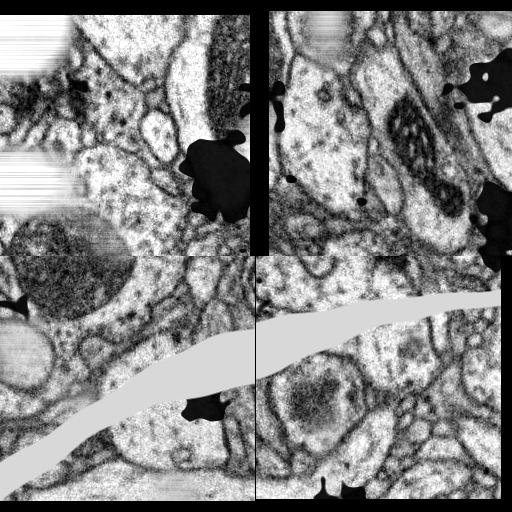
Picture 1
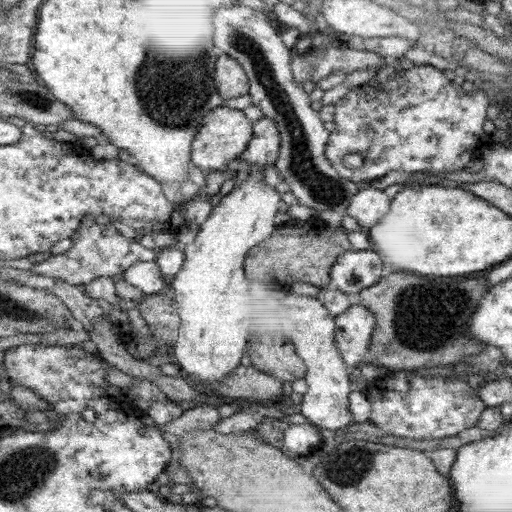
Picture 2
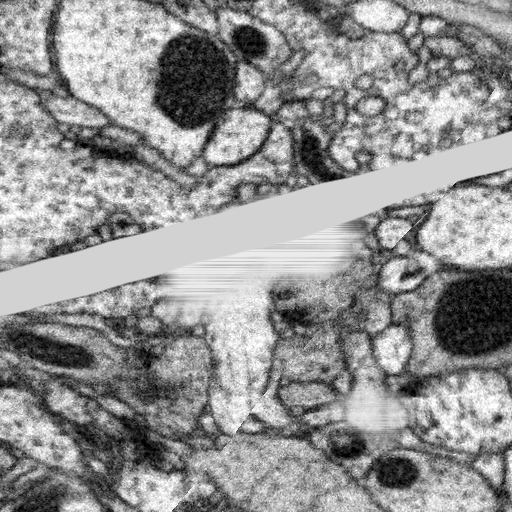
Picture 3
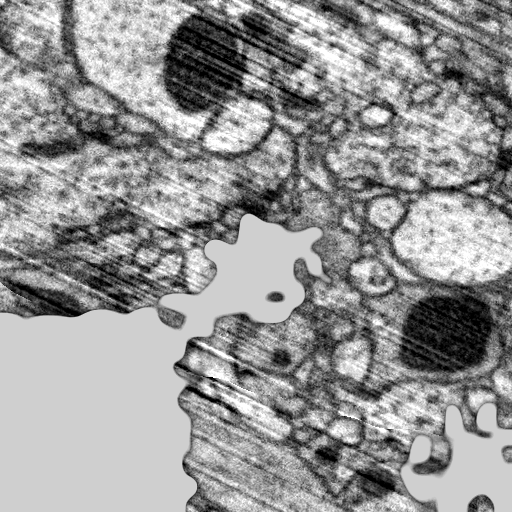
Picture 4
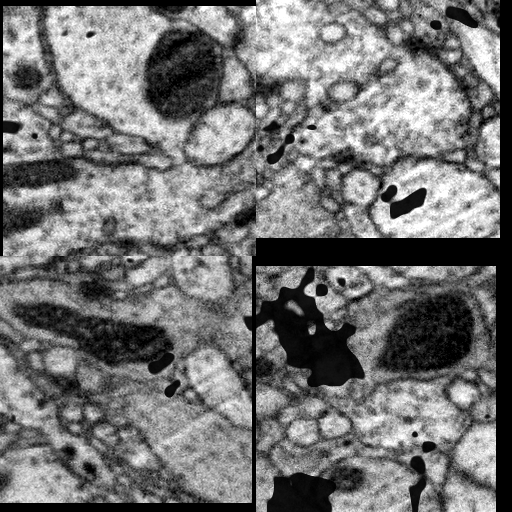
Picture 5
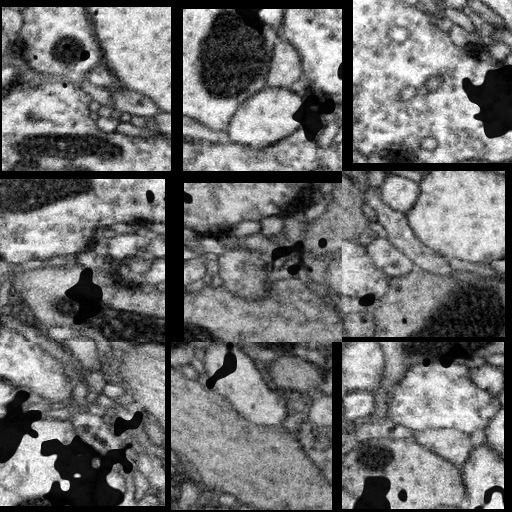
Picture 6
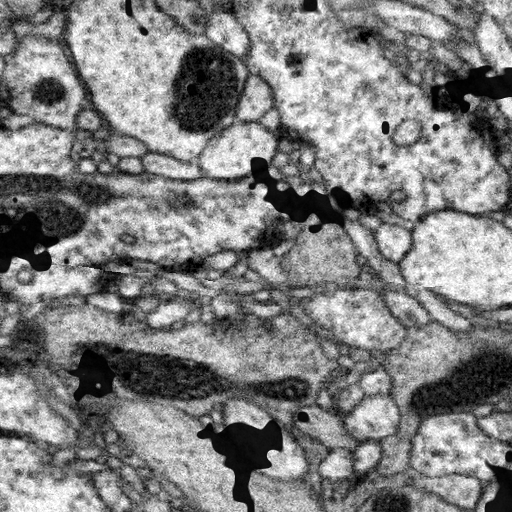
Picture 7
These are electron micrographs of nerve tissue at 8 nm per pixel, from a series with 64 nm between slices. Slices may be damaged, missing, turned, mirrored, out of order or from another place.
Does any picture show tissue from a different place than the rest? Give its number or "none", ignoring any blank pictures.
1

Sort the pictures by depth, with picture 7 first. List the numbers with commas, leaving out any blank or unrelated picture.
7, 6, 5, 4, 3, 2

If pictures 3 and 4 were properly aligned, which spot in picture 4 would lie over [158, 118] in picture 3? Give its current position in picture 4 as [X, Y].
[163, 103]

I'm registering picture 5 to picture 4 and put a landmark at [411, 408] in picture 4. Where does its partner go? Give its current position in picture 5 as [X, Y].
[398, 407]

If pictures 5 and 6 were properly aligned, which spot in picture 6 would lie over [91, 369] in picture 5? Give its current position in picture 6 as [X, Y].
[111, 346]

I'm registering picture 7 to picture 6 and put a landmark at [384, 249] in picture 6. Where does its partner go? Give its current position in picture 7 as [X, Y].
[397, 299]

